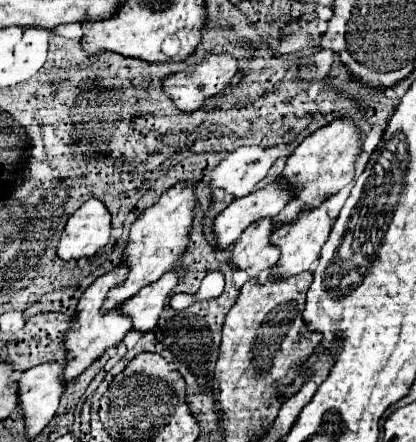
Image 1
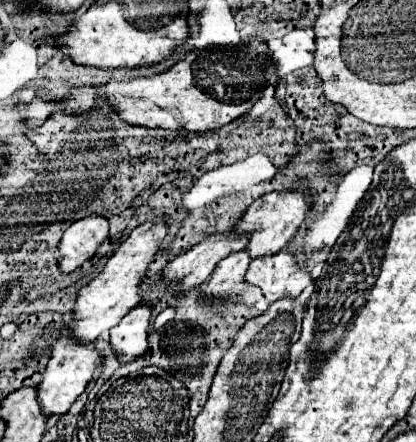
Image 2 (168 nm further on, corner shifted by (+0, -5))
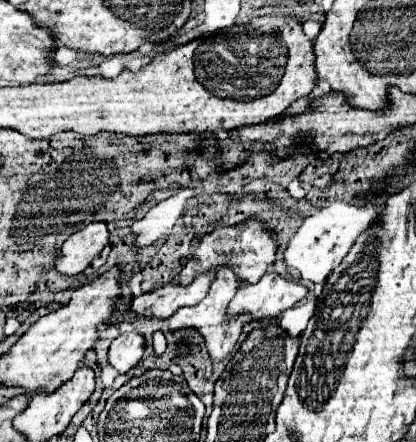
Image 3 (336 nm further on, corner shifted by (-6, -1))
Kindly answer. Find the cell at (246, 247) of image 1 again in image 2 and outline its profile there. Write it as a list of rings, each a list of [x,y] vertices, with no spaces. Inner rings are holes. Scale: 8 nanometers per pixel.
[[[239,250],[223,258],[213,270],[209,282],[203,286],[205,296],[243,300],[249,306],[253,306],[257,300],[263,298],[263,294],[257,286],[251,286],[245,282],[249,264],[251,264],[251,256],[247,254],[247,250]]]

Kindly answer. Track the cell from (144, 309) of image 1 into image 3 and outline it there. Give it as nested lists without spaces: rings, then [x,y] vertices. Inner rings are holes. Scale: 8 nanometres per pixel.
[[[123,332],[119,338],[113,340],[109,348],[109,364],[117,370],[117,374],[125,374],[139,364],[143,352],[145,352],[145,338],[139,336],[137,332]]]

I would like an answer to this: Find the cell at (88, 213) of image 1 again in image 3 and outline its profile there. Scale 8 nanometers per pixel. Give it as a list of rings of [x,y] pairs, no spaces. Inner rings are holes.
[[[93,222],[93,224],[85,226],[83,230],[71,234],[63,242],[59,256],[55,258],[57,272],[67,274],[67,276],[81,274],[93,262],[93,258],[101,254],[101,250],[107,244],[109,244],[107,224]]]

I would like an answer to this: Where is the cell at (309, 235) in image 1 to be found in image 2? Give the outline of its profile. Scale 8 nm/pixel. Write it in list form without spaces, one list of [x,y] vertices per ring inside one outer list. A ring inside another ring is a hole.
[[[287,248],[277,254],[255,258],[247,272],[247,282],[263,290],[269,304],[279,298],[295,298],[311,282],[311,272],[305,264],[297,262],[297,254]]]

